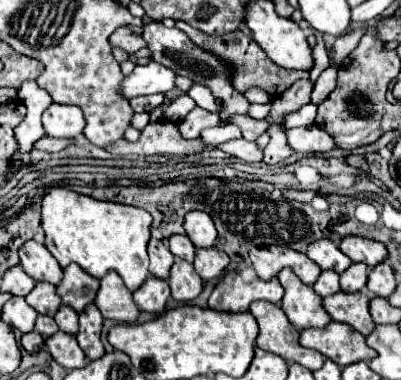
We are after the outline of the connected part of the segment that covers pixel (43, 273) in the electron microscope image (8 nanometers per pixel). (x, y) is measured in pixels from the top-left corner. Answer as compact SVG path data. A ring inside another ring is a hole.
M33 239L25 241L19 247L19 257L21 257L21 267L35 279L35 281L47 281L57 285L63 277L63 269L57 263L57 259L53 259L51 251L43 245L37 243Z

